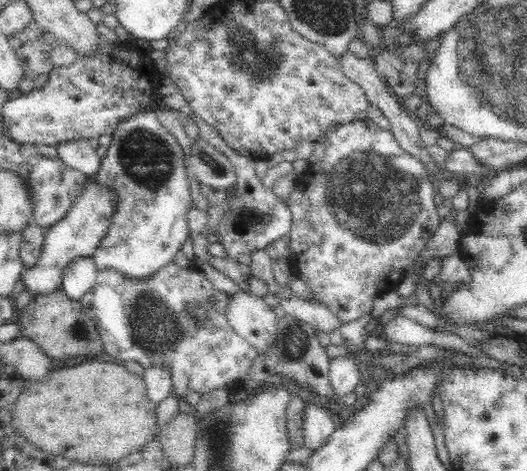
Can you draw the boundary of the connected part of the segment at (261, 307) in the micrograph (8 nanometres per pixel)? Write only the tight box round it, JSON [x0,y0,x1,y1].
[226,290,277,353]

